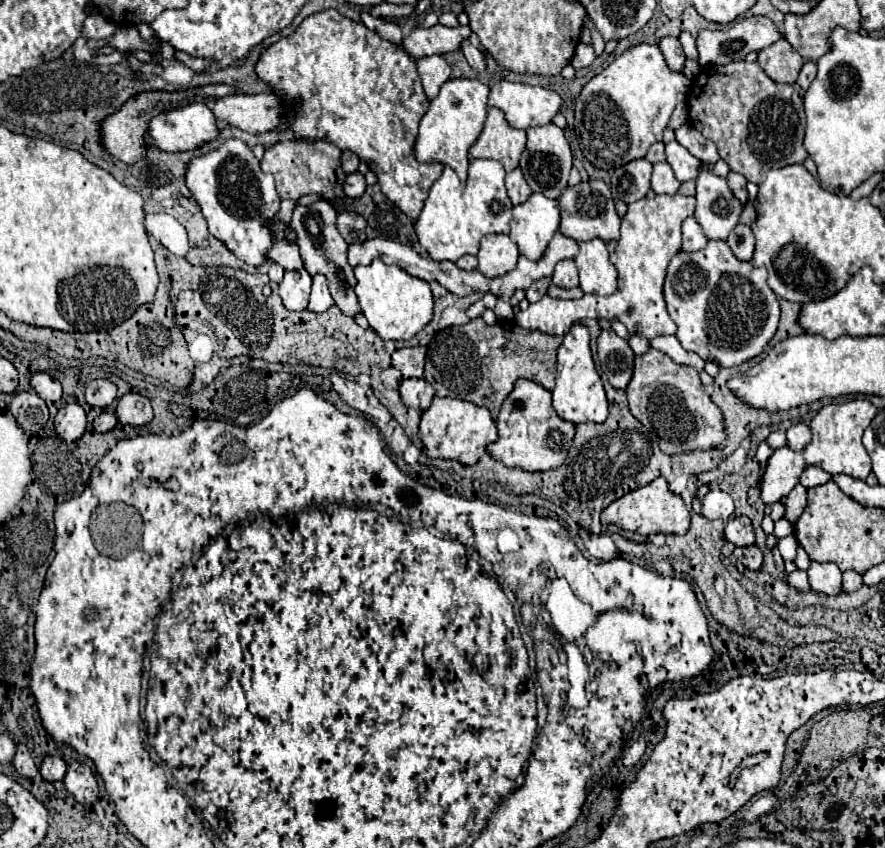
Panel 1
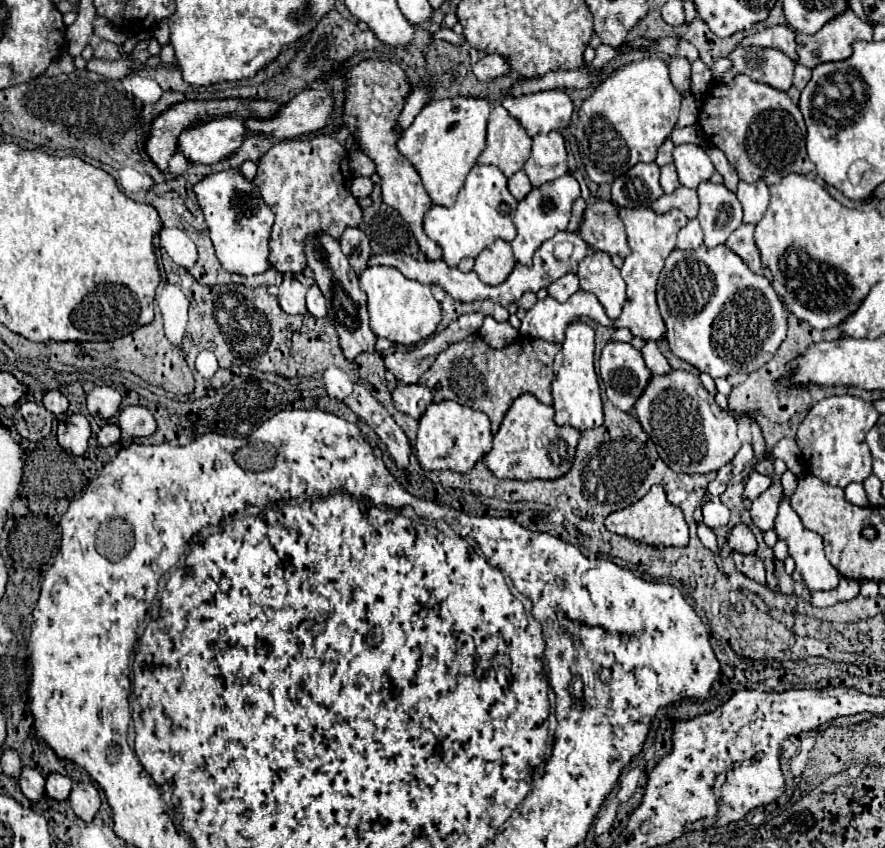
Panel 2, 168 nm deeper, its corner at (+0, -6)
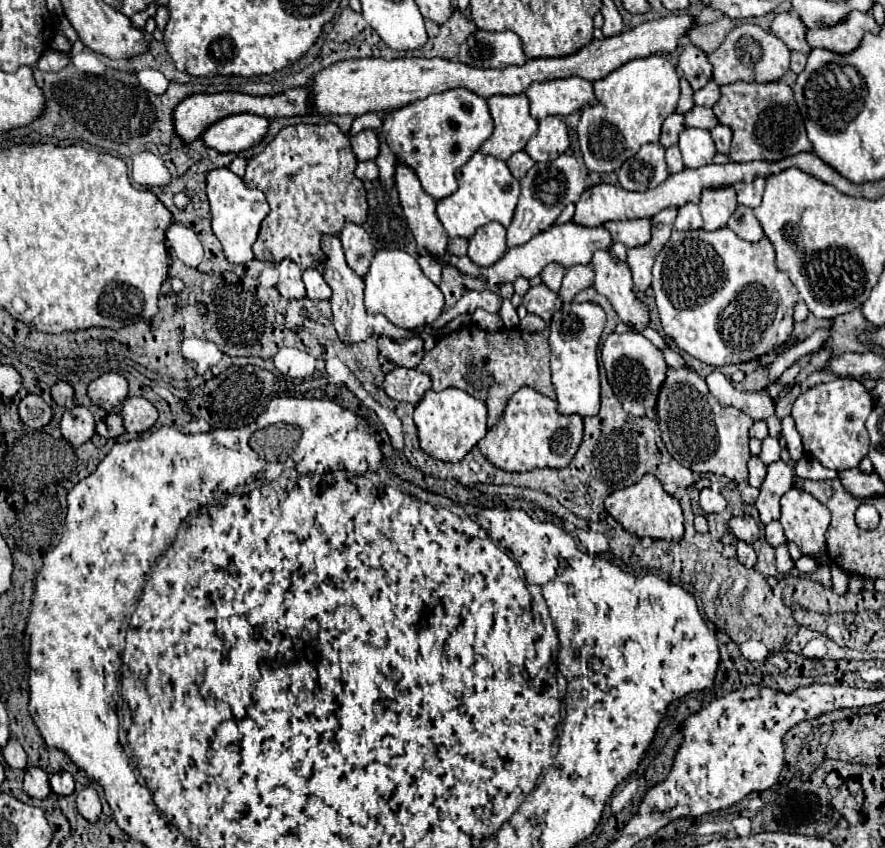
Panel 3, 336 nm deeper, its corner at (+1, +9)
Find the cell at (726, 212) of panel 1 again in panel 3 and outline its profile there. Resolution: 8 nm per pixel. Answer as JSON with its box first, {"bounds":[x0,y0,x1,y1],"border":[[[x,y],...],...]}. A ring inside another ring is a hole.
{"bounds":[701,187,737,231],"border":[[[721,187],[721,189],[705,189],[701,197],[701,215],[703,215],[703,229],[705,231],[715,231],[727,225],[729,217],[733,215],[737,207],[735,199],[735,189],[733,187]]]}

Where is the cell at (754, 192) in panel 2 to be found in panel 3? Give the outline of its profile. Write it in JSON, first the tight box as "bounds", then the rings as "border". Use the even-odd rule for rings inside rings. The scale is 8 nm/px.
{"bounds":[733,177,765,209],"border":[[[757,177],[751,183],[735,183],[733,187],[737,191],[737,203],[753,209],[753,207],[757,207],[761,203],[763,189],[765,189],[765,179]]]}

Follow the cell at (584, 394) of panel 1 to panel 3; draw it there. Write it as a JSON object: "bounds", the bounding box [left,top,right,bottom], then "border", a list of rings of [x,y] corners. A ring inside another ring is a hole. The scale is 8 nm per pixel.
{"bounds":[549,303,605,415],"border":[[[563,303],[549,323],[551,373],[561,415],[599,413],[599,365],[597,345],[605,327],[605,311],[595,303]]]}

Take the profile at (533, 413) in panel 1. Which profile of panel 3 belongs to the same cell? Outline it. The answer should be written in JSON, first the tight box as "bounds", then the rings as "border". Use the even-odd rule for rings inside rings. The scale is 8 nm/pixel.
{"bounds":[477,387,583,471],"border":[[[523,387],[509,399],[501,421],[477,445],[481,453],[503,471],[533,471],[567,467],[575,457],[581,439],[583,419],[579,415],[561,415],[557,411],[557,401],[531,387]]]}

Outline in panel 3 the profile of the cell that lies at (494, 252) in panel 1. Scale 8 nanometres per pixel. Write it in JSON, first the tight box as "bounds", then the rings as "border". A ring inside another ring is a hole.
{"bounds":[469,223,507,267],"border":[[[489,223],[485,227],[479,227],[475,235],[469,239],[469,259],[477,267],[489,267],[495,261],[499,261],[507,253],[507,239],[505,239],[505,227],[501,223]]]}

